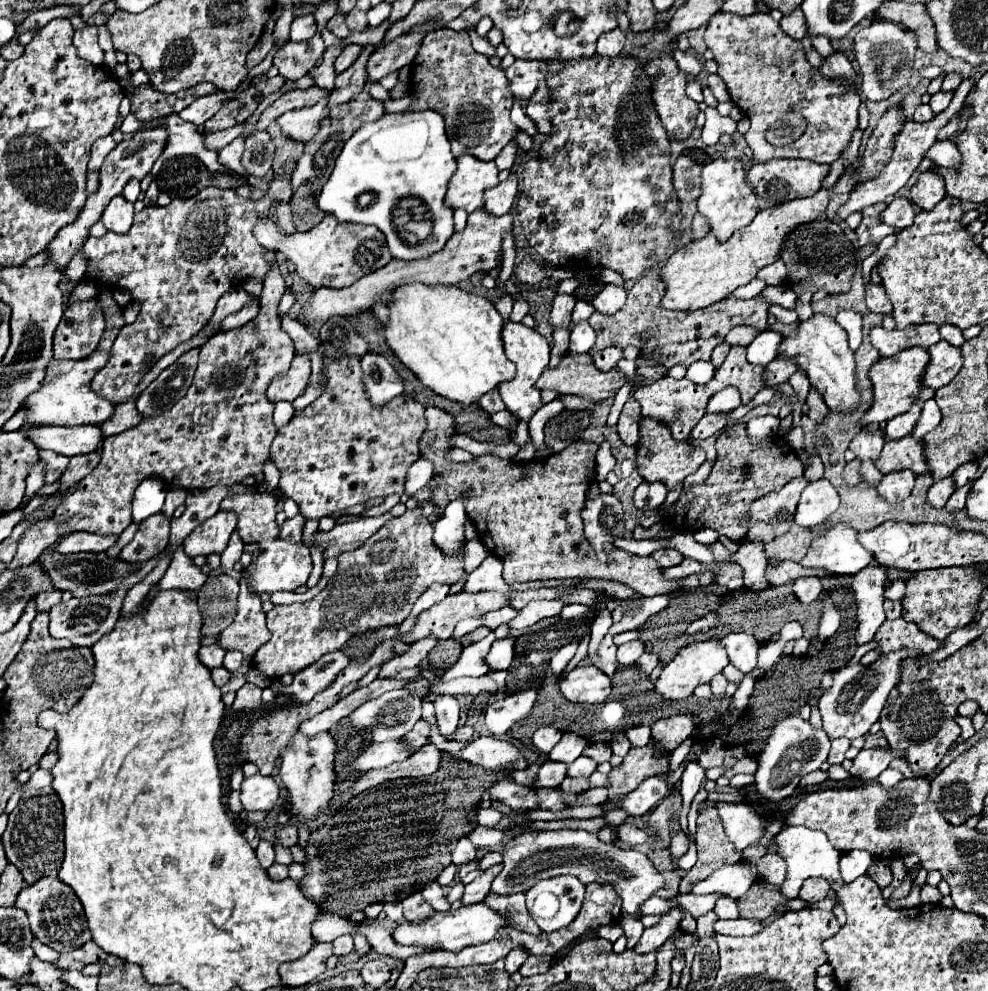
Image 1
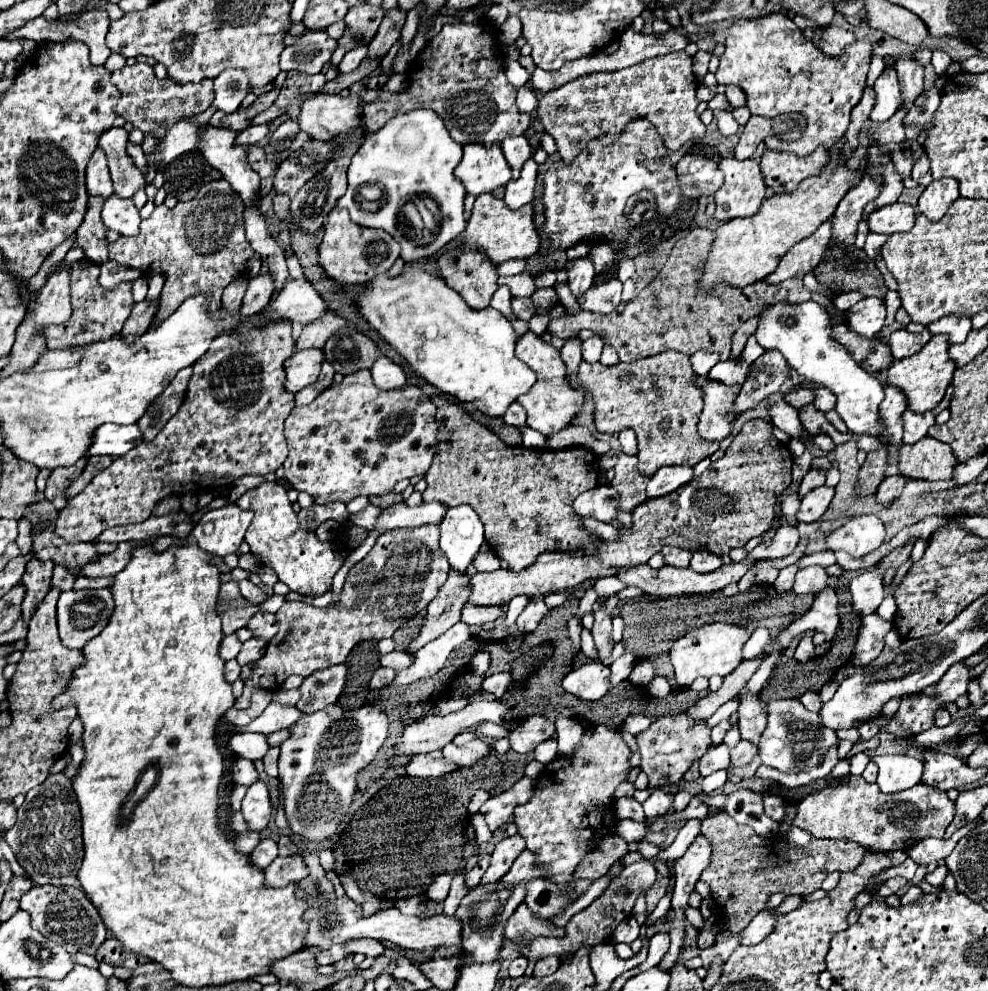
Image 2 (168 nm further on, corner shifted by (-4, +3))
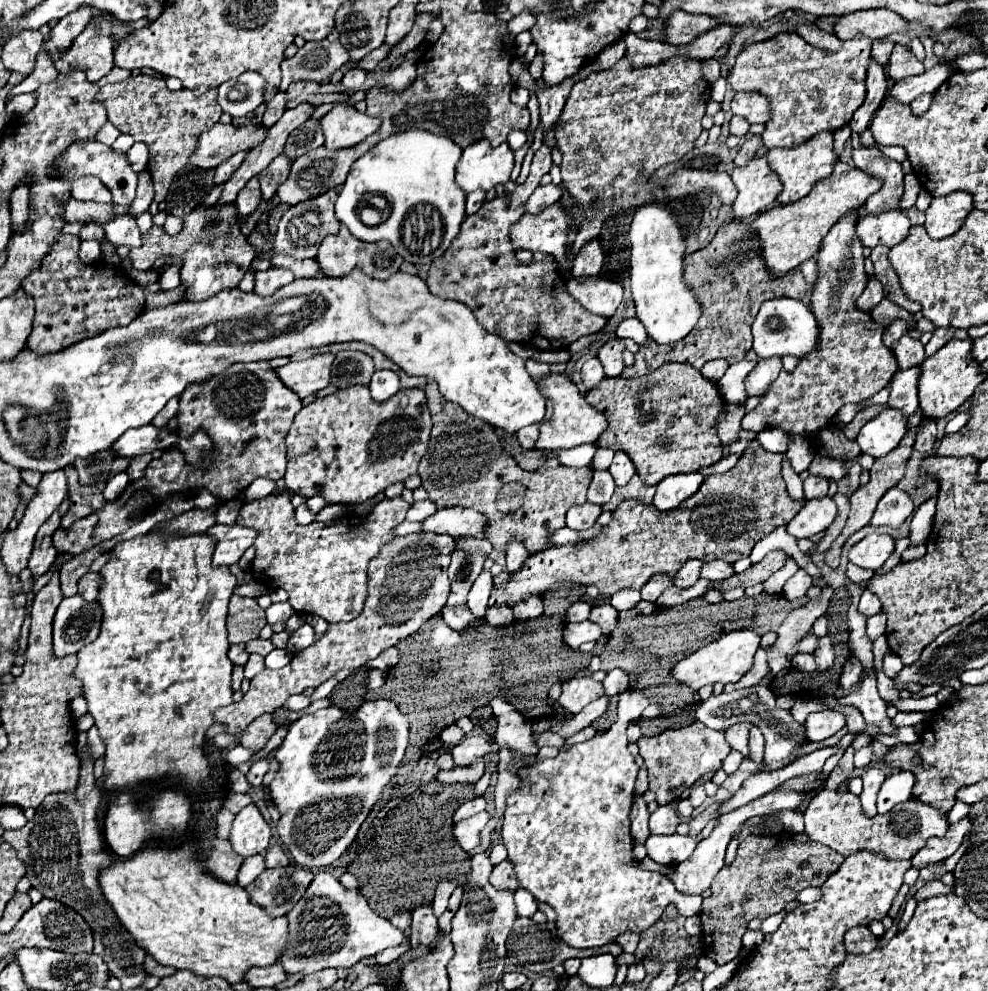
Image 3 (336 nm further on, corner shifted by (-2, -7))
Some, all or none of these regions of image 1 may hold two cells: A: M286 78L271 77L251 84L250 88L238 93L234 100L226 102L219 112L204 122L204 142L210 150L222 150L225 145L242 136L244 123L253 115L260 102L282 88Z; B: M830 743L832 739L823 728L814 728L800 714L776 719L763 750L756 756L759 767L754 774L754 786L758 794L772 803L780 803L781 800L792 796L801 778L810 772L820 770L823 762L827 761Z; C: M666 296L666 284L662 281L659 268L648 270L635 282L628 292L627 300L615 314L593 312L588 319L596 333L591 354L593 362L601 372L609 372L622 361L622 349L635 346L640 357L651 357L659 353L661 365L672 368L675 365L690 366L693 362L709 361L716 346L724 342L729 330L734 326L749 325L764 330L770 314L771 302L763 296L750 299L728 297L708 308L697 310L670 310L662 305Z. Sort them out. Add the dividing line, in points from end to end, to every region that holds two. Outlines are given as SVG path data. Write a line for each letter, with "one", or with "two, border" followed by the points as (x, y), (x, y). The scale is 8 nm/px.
A: two, border (243, 123), (240, 122), (231, 127), (205, 134)
B: one
C: two, border (621, 349), (616, 346), (608, 346), (592, 355)

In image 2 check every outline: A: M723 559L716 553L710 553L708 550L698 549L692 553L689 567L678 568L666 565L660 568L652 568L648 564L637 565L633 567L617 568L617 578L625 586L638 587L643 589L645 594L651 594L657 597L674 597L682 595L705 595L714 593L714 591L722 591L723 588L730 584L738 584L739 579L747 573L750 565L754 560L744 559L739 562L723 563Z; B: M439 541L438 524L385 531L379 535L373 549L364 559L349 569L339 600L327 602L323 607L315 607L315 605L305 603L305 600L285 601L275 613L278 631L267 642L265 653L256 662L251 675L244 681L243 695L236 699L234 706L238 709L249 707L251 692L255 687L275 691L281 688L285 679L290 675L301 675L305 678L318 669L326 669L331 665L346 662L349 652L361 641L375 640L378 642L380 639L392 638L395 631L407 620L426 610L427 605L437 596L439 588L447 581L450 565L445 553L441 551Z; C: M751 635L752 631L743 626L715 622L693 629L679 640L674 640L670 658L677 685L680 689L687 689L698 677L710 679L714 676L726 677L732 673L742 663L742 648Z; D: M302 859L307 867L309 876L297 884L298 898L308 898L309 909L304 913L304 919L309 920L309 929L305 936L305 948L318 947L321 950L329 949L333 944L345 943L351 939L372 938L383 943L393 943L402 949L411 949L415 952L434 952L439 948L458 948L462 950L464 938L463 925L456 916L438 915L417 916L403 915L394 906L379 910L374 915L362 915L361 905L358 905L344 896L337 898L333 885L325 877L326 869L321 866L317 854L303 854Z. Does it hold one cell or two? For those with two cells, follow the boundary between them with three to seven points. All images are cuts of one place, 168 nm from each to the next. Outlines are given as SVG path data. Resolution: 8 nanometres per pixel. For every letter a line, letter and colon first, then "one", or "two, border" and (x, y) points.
A: two, border (723, 564), (709, 572), (697, 572), (688, 567)
B: one
C: one
D: one

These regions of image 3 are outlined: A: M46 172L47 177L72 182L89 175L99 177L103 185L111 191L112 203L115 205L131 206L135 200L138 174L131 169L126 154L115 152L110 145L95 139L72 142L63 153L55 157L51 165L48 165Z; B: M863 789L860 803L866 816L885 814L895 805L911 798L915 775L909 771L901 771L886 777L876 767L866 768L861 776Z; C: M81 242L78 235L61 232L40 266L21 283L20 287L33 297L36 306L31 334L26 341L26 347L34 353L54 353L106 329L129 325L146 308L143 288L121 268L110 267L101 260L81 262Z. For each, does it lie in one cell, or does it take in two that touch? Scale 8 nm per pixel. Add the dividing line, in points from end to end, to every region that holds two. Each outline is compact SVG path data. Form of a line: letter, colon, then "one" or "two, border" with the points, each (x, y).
A: one
B: two, border (886, 777), (876, 797), (876, 810), (878, 813)
C: one

